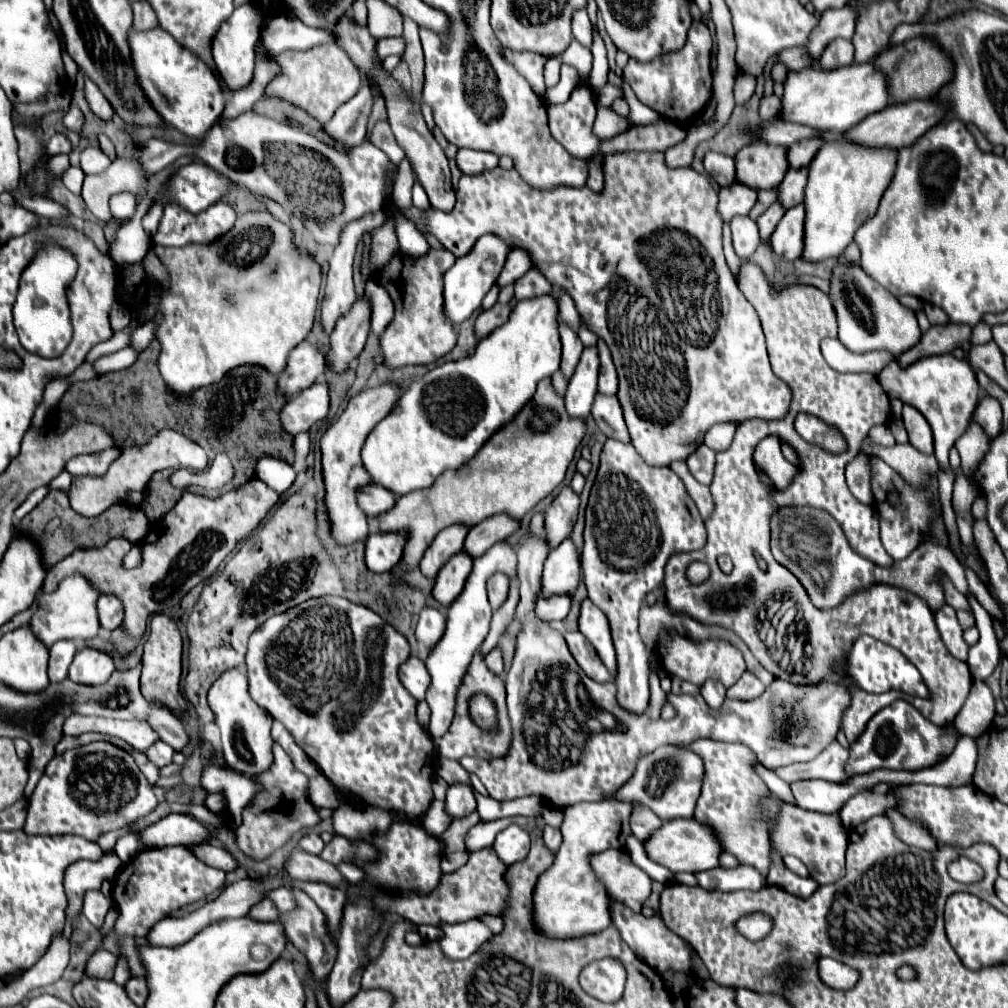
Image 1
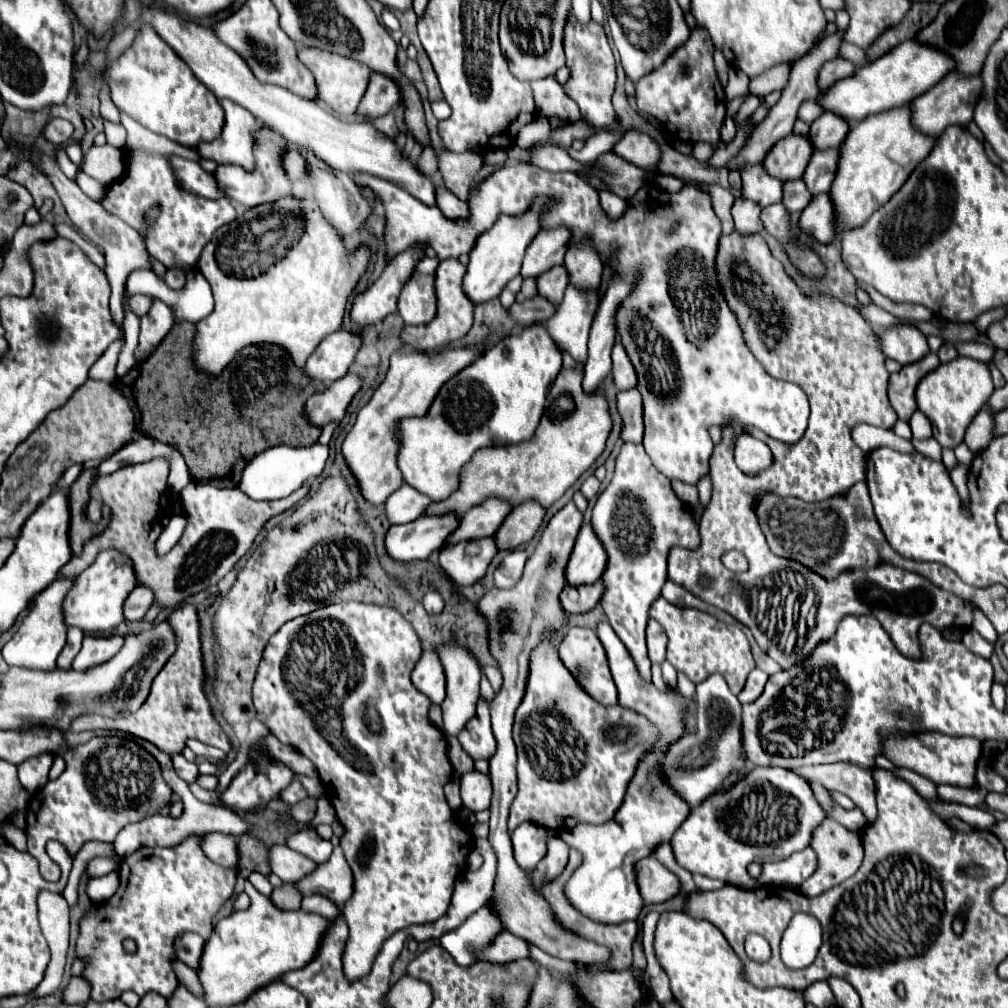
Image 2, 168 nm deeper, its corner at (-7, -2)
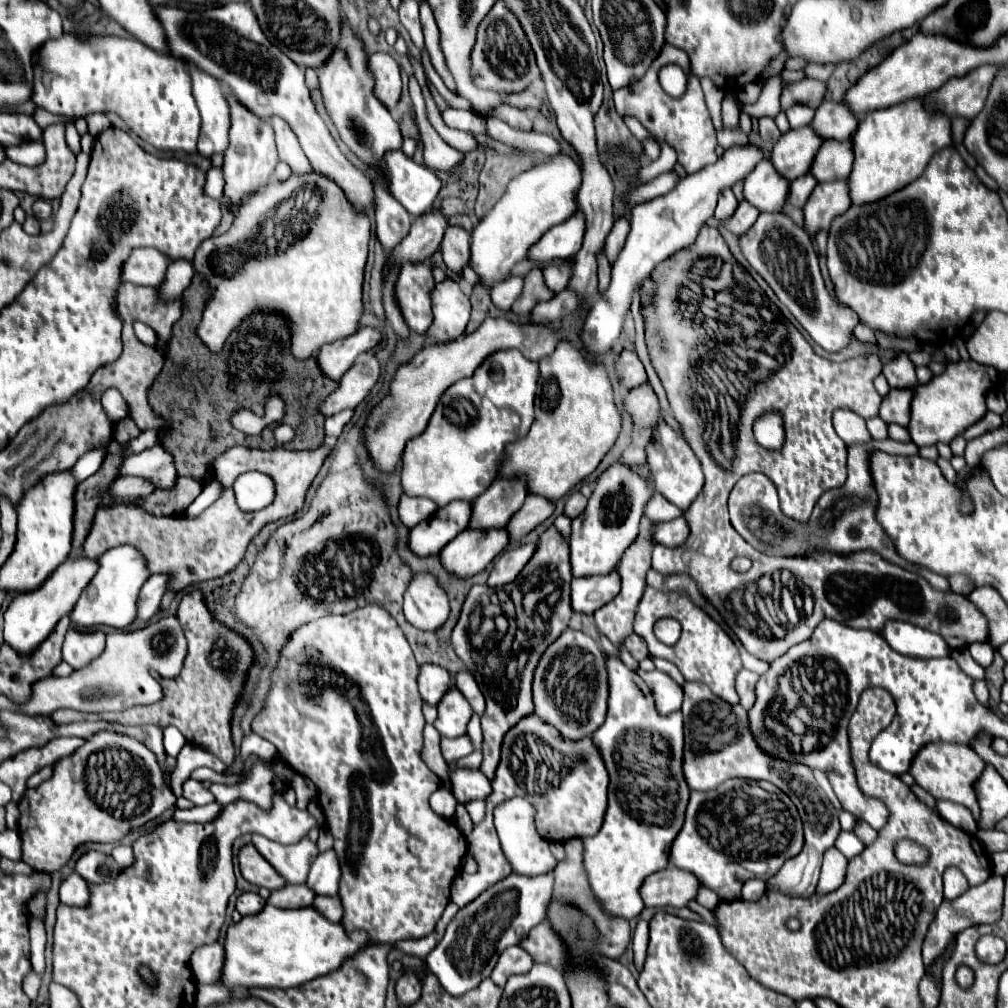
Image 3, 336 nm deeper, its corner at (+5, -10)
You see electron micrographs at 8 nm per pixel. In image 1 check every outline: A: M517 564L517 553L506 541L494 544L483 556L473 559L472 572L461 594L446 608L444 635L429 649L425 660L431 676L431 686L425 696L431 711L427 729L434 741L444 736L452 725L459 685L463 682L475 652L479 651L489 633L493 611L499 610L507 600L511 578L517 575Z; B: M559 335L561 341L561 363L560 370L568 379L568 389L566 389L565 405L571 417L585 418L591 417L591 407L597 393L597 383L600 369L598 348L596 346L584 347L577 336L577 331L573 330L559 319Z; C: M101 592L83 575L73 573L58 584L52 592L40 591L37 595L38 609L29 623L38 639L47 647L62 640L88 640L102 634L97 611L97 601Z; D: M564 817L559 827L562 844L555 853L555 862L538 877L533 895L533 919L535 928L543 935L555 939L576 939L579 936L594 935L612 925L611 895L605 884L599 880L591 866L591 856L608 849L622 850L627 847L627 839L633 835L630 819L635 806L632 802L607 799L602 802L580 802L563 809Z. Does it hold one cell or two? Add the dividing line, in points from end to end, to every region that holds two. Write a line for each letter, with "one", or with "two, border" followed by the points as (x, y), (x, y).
A: two, border (511, 577), (501, 571), (496, 571), (486, 581), (486, 594), (492, 611)
B: two, border (584, 347), (574, 371), (568, 379)
C: one
D: one

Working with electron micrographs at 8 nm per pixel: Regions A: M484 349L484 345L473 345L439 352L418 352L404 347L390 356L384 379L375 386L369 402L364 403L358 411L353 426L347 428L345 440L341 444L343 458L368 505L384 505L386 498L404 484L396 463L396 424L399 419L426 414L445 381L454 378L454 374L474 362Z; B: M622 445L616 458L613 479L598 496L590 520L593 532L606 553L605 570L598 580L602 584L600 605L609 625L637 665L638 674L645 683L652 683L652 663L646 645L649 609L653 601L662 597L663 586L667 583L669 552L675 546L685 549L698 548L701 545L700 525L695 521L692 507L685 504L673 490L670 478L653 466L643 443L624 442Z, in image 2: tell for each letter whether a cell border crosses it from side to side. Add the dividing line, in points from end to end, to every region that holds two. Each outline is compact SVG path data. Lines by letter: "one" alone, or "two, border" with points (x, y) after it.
A: one
B: one

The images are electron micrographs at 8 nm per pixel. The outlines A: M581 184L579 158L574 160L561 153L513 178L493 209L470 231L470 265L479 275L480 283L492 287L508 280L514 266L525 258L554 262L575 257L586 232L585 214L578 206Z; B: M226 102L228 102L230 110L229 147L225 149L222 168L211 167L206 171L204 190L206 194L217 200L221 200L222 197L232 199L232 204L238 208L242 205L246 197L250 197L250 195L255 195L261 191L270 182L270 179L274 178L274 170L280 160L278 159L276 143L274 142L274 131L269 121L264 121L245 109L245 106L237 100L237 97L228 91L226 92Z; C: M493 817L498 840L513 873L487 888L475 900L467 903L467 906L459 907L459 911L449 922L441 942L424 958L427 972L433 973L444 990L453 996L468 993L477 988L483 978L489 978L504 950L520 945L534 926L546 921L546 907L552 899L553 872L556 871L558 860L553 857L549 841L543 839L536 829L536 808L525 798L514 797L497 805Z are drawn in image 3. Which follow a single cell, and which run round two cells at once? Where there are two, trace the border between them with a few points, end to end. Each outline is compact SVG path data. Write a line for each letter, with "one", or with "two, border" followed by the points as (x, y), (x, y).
A: two, border (578, 209), (567, 219), (550, 228), (528, 250), (527, 257)
B: two, border (222, 168), (224, 182), (224, 196)
C: two, border (552, 872), (532, 876), (513, 873)

